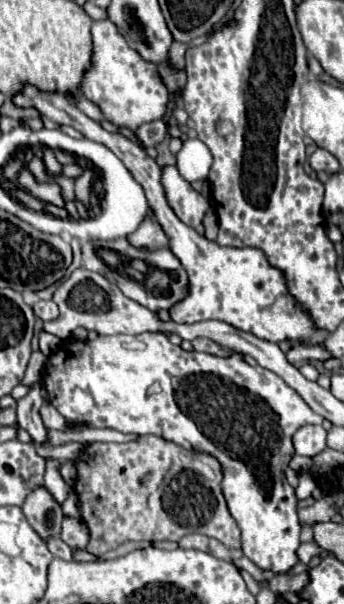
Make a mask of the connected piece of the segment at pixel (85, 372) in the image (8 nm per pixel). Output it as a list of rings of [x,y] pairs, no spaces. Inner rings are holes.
[[[142,332],[142,334],[136,334],[136,336],[126,336],[126,334],[116,334],[116,336],[96,336],[94,340],[86,340],[86,342],[80,342],[80,340],[72,340],[72,342],[66,342],[62,344],[54,354],[48,356],[48,362],[46,362],[46,374],[42,378],[42,384],[46,386],[46,392],[48,392],[48,402],[70,422],[84,422],[88,424],[90,428],[114,428],[118,432],[126,432],[126,434],[154,434],[154,436],[160,436],[160,438],[166,438],[170,442],[176,442],[180,444],[182,448],[186,450],[198,450],[198,452],[208,452],[212,456],[216,456],[222,464],[222,472],[224,472],[224,480],[222,480],[222,490],[224,490],[224,496],[228,500],[228,508],[230,508],[230,514],[234,516],[234,520],[238,522],[240,530],[242,530],[242,552],[246,558],[250,558],[260,570],[270,570],[274,574],[288,574],[298,562],[298,546],[300,546],[300,522],[298,522],[298,516],[296,516],[296,496],[294,496],[294,488],[288,486],[286,478],[284,478],[284,470],[294,454],[294,448],[292,448],[292,434],[304,426],[304,424],[312,424],[312,422],[320,422],[322,424],[322,418],[300,398],[300,394],[290,388],[280,376],[276,376],[274,372],[262,368],[262,366],[250,366],[242,360],[240,354],[232,354],[230,358],[218,358],[218,356],[210,356],[210,354],[204,354],[204,352],[186,352],[182,350],[180,346],[174,346],[168,336],[164,334],[152,334],[152,332]],[[158,384],[160,386],[160,392],[156,394],[150,394],[148,388]]]

